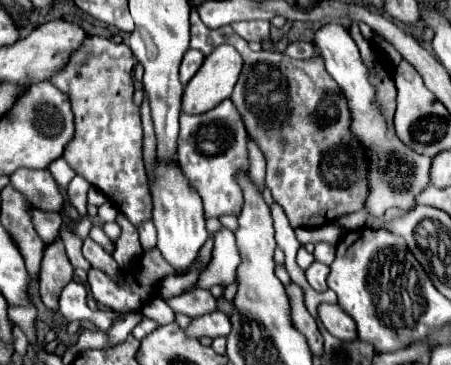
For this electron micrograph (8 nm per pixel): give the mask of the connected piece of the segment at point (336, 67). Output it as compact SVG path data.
M330 22L316 32L314 42L324 56L326 70L338 82L348 100L348 108L352 112L352 132L358 136L358 140L362 140L362 146L366 148L370 160L370 196L366 200L368 212L372 216L382 216L392 206L410 210L414 206L414 196L428 186L430 158L406 148L396 134L388 136L384 116L380 114L380 108L372 104L374 86L368 82L368 68L362 64L358 46L352 40L350 32L342 24Z

